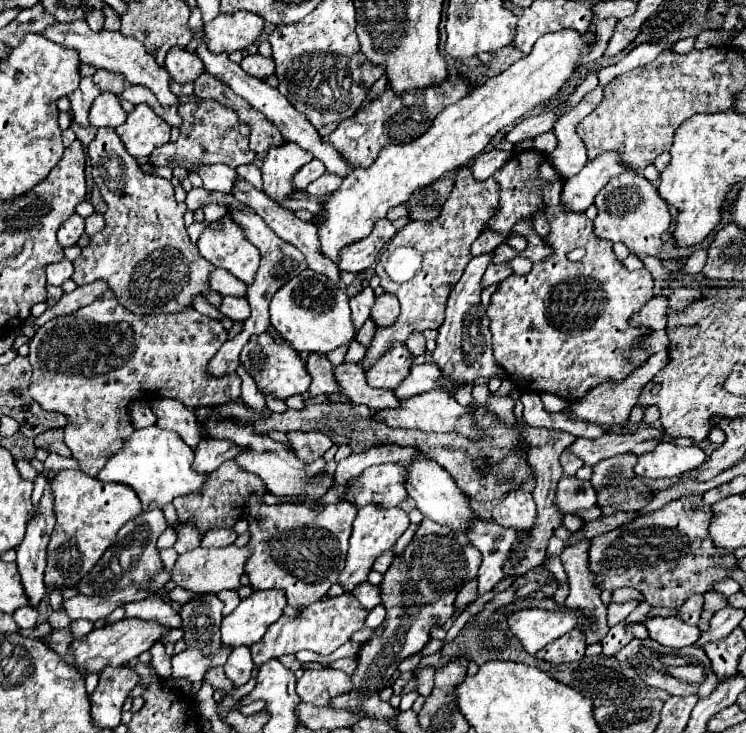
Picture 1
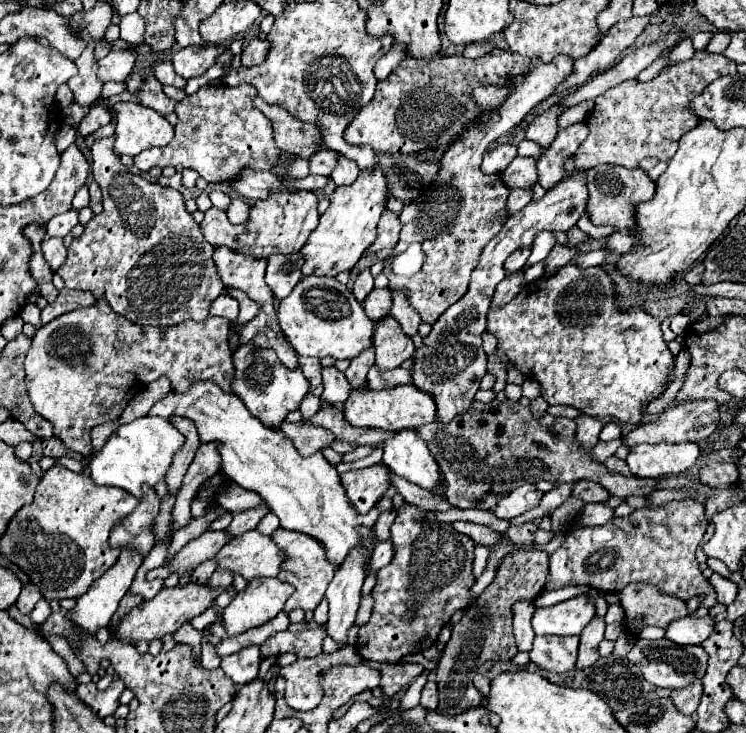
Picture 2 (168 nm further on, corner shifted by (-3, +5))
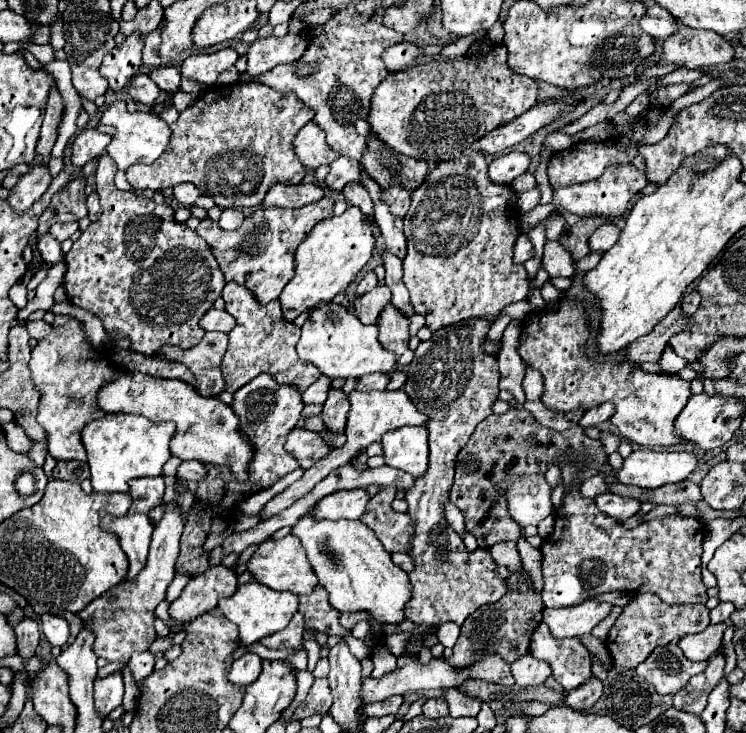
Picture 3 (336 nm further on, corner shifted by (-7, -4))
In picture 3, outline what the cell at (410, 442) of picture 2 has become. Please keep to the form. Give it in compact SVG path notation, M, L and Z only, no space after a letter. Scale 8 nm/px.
M404 426L384 434L384 460L388 466L422 478L428 470L428 430L420 426Z

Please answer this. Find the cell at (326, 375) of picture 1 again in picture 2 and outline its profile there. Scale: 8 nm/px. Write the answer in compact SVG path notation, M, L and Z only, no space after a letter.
M326 367L322 369L322 379L324 379L324 393L322 393L322 401L328 405L336 405L336 403L344 403L350 395L350 385L344 377L344 373L340 373L336 367Z

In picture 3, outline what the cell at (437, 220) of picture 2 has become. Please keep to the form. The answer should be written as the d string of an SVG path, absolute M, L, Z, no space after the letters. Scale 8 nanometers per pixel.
M480 150L462 154L456 160L440 162L426 176L426 182L420 186L420 190L412 192L412 204L404 216L404 234L408 240L408 254L402 260L404 284L410 292L412 306L426 318L426 326L432 332L464 318L496 318L504 306L526 300L530 278L524 266L512 264L512 250L518 238L516 228L516 192L510 186L494 184L488 178L486 154Z

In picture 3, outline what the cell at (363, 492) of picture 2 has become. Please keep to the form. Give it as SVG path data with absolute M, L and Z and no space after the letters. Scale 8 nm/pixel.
M340 490L318 502L316 516L328 520L360 520L368 500L370 494L366 490Z

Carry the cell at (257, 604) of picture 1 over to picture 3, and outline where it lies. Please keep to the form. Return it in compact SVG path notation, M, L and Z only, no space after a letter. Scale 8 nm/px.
M248 582L248 584L242 584L234 596L220 600L218 608L230 622L234 622L238 626L240 642L254 644L260 638L270 636L270 634L288 626L290 618L298 610L298 596L290 594L290 592L276 592L276 590L272 590L264 584L258 584L258 582Z

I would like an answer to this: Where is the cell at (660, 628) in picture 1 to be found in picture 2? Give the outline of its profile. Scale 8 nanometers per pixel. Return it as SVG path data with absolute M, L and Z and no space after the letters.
M688 615L684 619L676 619L668 625L666 637L678 645L700 645L712 633L714 619L710 615L696 617Z

